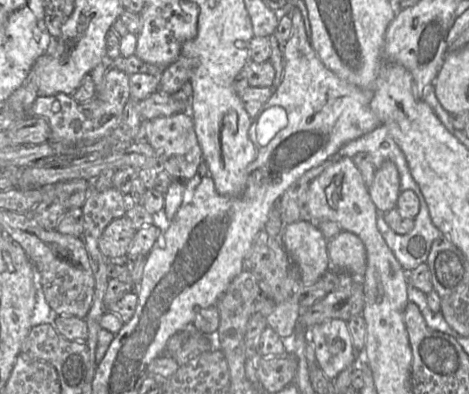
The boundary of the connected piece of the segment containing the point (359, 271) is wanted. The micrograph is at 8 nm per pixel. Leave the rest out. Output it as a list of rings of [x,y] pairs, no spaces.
[[[342,230],[328,240],[330,269],[362,278],[367,268],[367,254],[362,240],[352,232]]]

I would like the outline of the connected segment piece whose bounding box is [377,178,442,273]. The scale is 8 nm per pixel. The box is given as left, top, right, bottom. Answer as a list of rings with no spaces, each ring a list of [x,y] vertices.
[[[414,178],[413,183],[421,194],[418,196],[420,207],[414,218],[414,227],[408,234],[394,232],[384,220],[385,212],[377,212],[377,228],[406,273],[426,262],[432,243],[442,236],[442,232],[432,223],[426,200]]]

